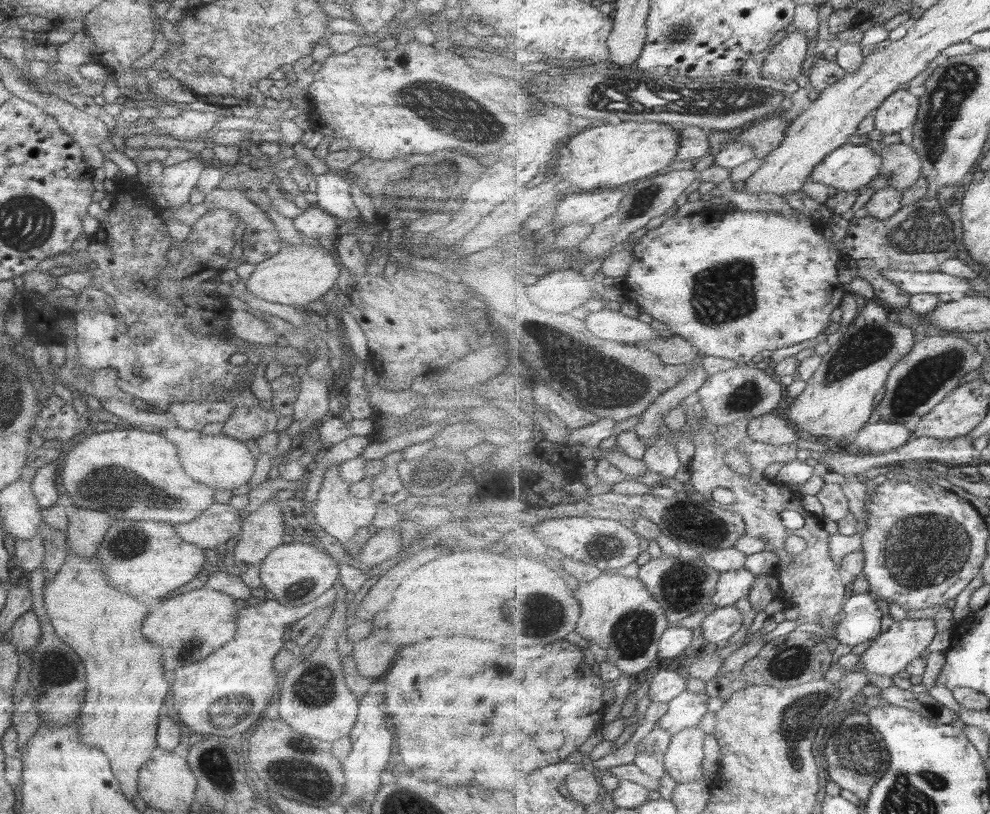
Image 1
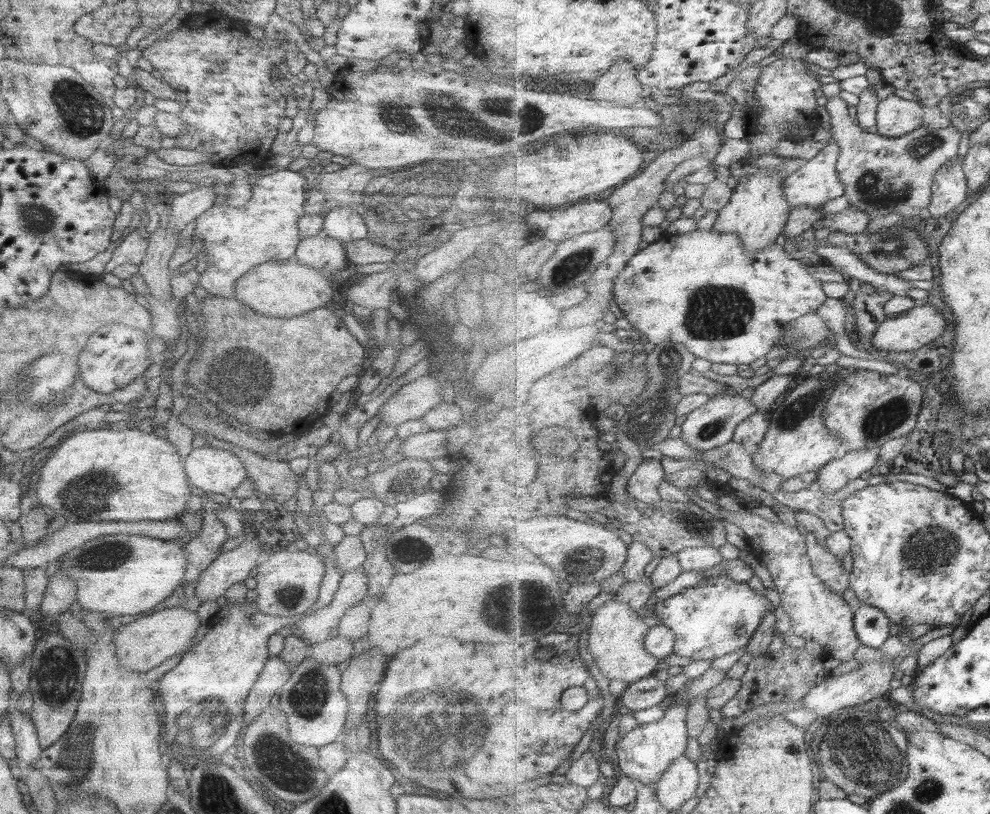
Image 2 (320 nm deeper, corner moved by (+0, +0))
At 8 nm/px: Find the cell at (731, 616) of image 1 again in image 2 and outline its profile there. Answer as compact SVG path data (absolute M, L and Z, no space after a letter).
M727 574L710 577L698 587L688 588L671 598L658 600L651 613L651 618L658 618L663 625L667 625L676 634L674 653L685 658L697 660L715 660L725 654L746 650L749 642L764 622L765 615L775 610L773 602L757 592L749 583L740 583Z

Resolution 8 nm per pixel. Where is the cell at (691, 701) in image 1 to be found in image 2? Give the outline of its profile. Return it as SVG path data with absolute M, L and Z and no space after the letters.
M681 704L669 706L665 717L654 724L638 725L624 735L616 745L618 766L616 770L643 785L656 785L675 759L685 756L689 729L687 720L690 707Z

